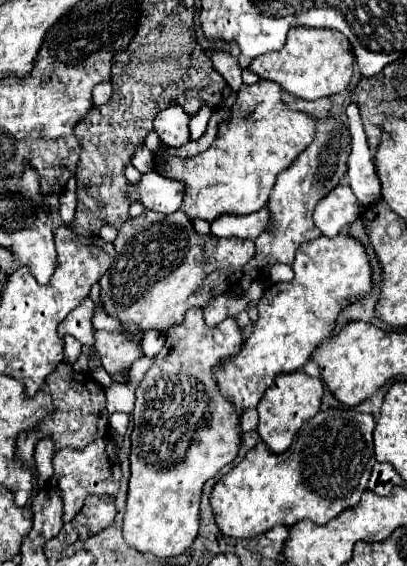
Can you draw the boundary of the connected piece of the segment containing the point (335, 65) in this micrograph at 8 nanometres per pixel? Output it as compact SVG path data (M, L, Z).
M297 27L287 33L287 43L281 53L265 53L265 57L255 57L249 71L257 73L261 79L277 83L283 91L295 97L317 101L347 89L353 75L353 53L343 33L335 29Z

